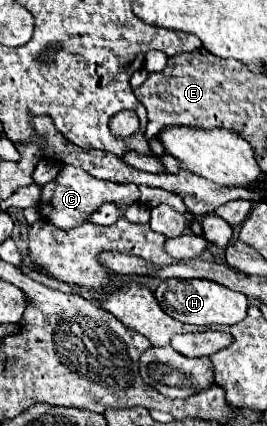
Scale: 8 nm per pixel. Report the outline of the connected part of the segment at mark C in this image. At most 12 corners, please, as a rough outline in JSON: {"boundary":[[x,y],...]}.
{"boundary":[[63,166],[41,188],[39,214],[69,230],[105,202],[139,200],[135,184]]}

